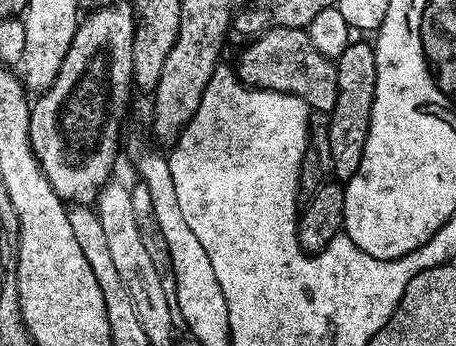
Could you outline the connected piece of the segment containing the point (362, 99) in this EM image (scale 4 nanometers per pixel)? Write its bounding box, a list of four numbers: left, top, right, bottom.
[327,38,377,182]

